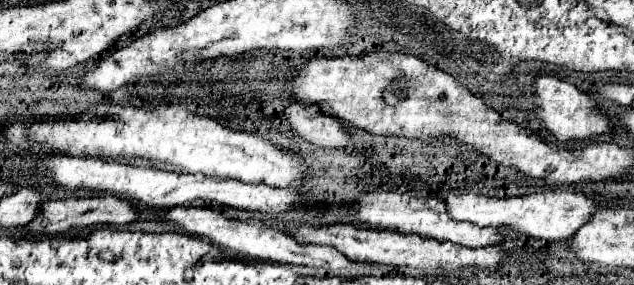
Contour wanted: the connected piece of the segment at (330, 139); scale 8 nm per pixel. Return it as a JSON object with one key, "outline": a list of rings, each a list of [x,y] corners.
{"outline":[[[291,104],[285,114],[295,138],[313,144],[315,148],[347,148],[349,138],[343,132],[339,118],[323,112],[315,114],[313,106]]]}

